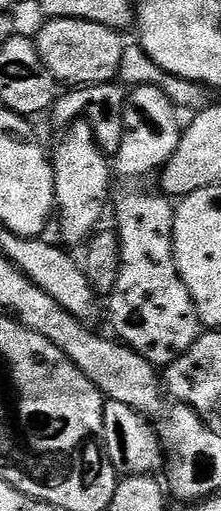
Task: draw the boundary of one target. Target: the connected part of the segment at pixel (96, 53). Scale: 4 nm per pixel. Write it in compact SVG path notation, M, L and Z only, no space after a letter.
M49 19L41 24L34 42L57 84L69 83L69 88L83 89L113 82L119 76L126 39L115 31L115 26L85 19Z

